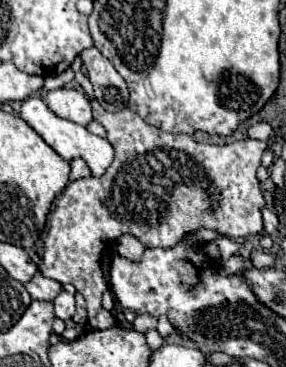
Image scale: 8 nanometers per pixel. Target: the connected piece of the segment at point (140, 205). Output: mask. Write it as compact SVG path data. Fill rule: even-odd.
M77 56L71 64L75 82L85 90L93 108L93 118L105 126L107 140L115 148L115 160L101 178L81 178L65 186L65 192L61 192L61 196L57 198L55 210L51 212L51 220L47 224L45 252L39 268L47 278L53 278L61 284L73 284L77 292L83 294L91 320L101 310L101 294L107 290L107 282L103 274L99 274L99 258L105 250L105 242L107 246L113 246L113 242L121 234L133 234L135 238L141 238L141 244L145 248L169 248L175 246L185 234L203 228L215 230L217 234L227 238L245 238L263 232L261 210L267 208L267 202L261 194L255 172L261 166L261 156L267 150L267 142L249 138L227 146L201 144L195 142L189 134L169 134L145 124L141 116L131 112L129 108L123 108L119 112L105 112L95 100L91 82L83 74L81 66L83 62Z

